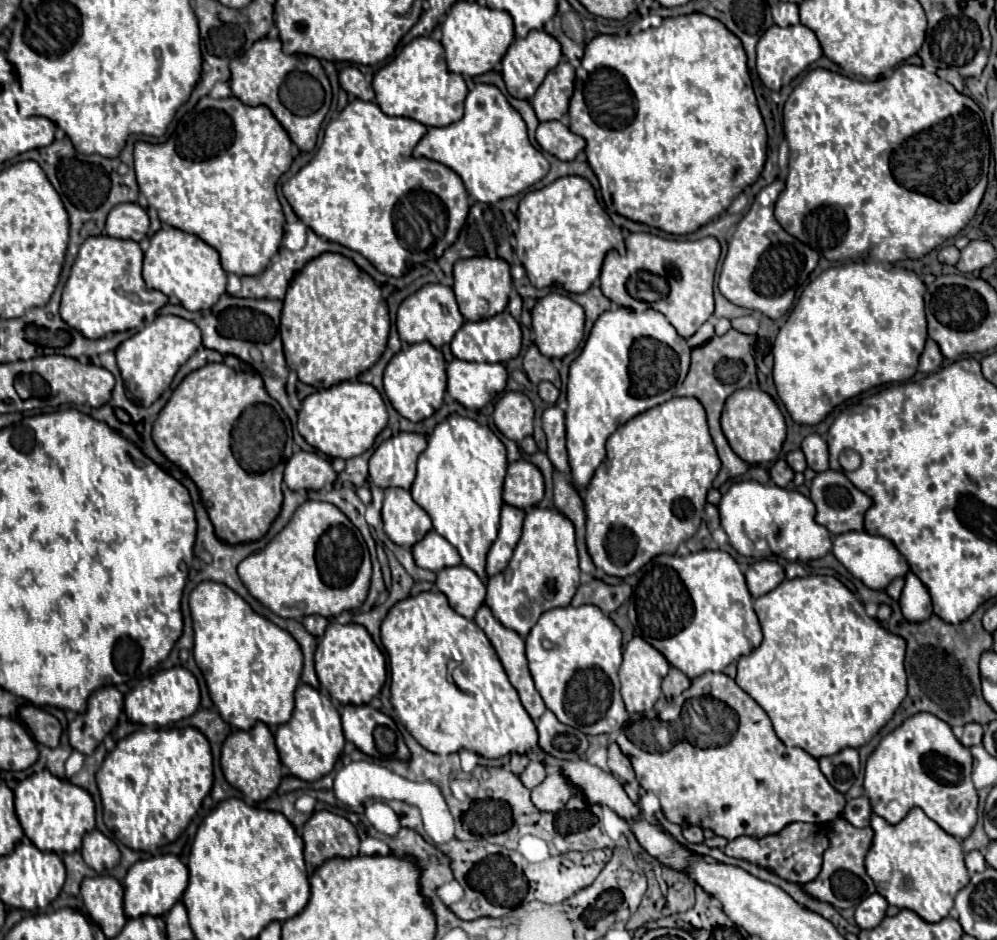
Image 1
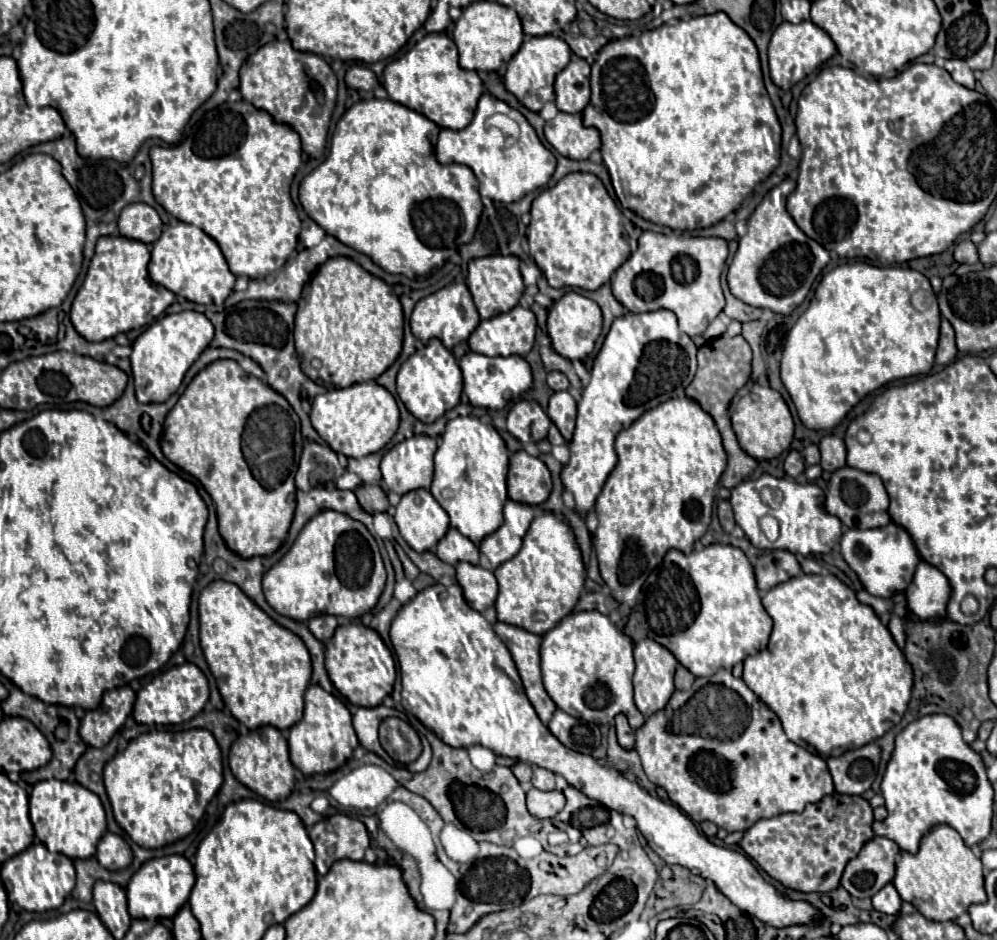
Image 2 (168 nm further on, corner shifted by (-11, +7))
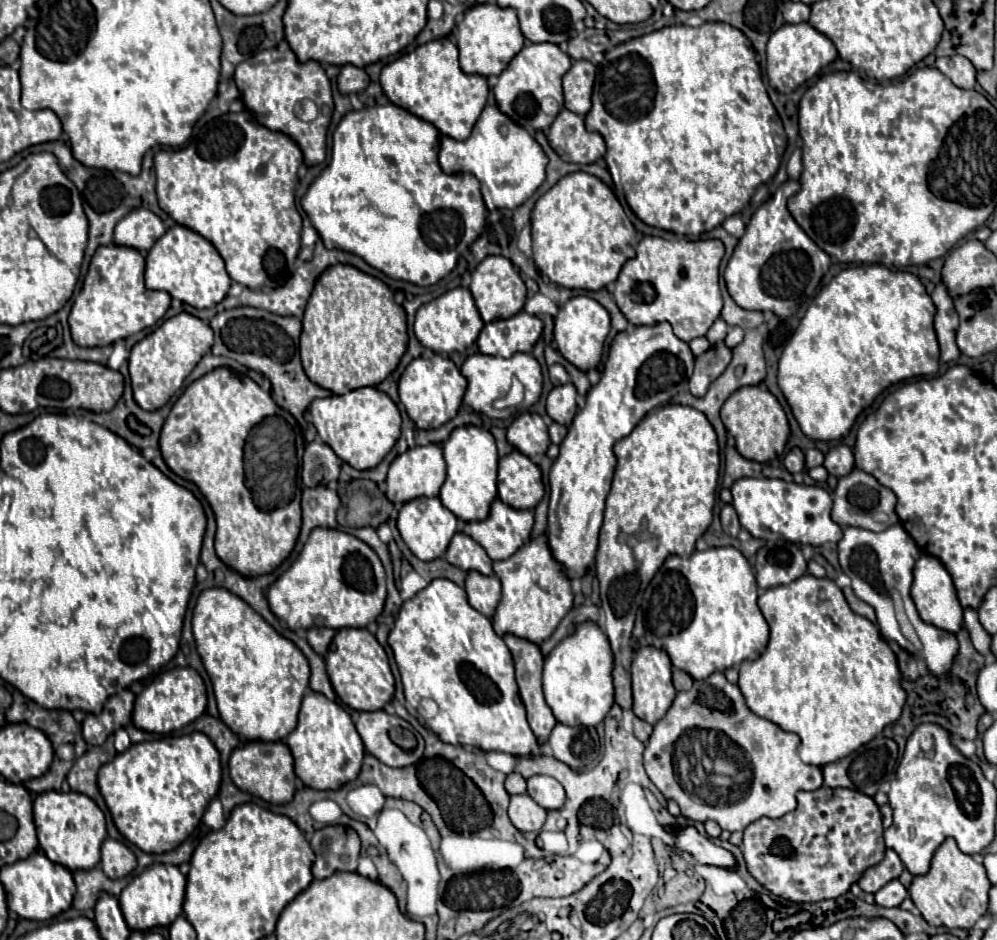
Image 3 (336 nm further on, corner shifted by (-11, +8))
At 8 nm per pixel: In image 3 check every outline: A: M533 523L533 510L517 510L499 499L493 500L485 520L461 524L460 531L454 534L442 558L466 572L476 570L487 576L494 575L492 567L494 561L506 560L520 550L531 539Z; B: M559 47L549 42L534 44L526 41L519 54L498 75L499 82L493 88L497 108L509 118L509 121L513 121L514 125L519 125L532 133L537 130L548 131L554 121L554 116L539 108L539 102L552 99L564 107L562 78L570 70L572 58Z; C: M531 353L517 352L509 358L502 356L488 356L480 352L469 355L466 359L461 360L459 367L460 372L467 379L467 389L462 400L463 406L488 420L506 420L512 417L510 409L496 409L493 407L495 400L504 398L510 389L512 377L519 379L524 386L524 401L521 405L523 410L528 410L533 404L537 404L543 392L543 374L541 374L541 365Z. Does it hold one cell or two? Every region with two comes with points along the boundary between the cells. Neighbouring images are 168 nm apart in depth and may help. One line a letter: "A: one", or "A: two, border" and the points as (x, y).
A: two, border (460, 531), (472, 537), (493, 561)
B: one
C: one

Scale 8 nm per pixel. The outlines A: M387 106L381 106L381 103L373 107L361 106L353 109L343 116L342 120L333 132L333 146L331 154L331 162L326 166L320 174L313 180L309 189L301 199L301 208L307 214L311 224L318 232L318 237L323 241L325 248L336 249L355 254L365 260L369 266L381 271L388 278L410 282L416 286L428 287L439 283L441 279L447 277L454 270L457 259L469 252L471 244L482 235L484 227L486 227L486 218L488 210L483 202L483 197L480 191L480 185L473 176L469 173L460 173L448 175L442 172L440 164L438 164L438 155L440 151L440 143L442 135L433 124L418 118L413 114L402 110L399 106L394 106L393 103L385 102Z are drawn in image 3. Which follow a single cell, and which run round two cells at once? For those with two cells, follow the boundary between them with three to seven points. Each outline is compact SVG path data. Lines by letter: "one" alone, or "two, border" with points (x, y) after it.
A: one

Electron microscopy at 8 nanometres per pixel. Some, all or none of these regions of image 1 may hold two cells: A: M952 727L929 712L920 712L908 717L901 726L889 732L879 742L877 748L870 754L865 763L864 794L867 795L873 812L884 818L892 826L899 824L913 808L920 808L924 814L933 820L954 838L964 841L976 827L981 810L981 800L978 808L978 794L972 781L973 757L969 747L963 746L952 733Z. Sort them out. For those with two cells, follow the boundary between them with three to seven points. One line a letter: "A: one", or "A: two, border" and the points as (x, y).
A: one

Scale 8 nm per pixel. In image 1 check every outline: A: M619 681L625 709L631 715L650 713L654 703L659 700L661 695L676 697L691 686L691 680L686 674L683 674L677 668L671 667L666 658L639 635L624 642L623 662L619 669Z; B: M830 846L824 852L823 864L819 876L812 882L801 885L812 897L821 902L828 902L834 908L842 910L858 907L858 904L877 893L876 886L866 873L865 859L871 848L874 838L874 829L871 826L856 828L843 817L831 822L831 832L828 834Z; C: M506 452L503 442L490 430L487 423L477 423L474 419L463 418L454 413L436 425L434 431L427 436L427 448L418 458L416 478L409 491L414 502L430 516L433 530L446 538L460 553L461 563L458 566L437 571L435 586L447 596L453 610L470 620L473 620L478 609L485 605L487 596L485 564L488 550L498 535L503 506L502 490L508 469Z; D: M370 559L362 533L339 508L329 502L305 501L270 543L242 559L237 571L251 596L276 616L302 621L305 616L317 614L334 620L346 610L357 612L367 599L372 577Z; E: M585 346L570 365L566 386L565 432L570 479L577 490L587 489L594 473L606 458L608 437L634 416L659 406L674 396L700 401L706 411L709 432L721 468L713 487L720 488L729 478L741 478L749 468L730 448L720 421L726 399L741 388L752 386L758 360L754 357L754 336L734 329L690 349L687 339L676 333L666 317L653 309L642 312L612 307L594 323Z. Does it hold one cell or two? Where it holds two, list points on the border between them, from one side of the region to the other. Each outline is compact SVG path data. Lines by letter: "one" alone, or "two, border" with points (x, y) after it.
A: two, border (670, 666), (660, 683), (663, 694)
B: one
C: two, border (460, 563), (467, 565), (484, 580)
D: one
E: two, border (691, 349), (688, 371), (683, 381), (676, 388), (677, 394)

